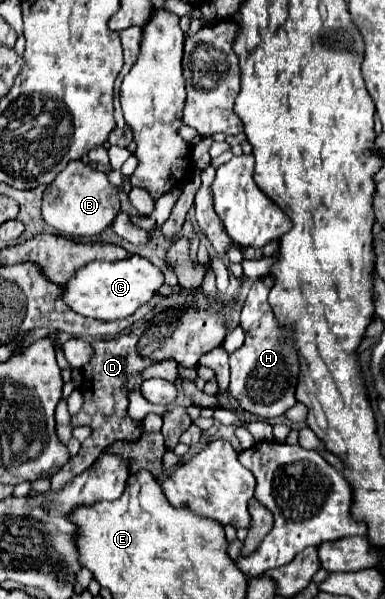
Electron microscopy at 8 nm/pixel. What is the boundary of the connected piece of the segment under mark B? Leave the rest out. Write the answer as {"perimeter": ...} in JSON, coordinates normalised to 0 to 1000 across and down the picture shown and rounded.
{"perimeter":[[[179,269],[174,279],[122,309],[112,322],[112,366],[158,392],[210,396],[252,392],[278,382],[309,352],[309,316],[283,306],[278,292],[242,285],[216,269]]]}

